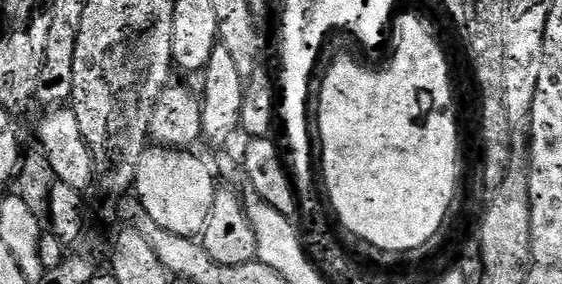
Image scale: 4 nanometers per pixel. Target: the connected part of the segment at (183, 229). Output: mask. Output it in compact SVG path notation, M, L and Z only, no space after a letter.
M148 146L141 154L141 162L137 166L133 192L159 228L195 238L202 233L209 218L217 183L211 177L206 162L193 153L191 150Z

